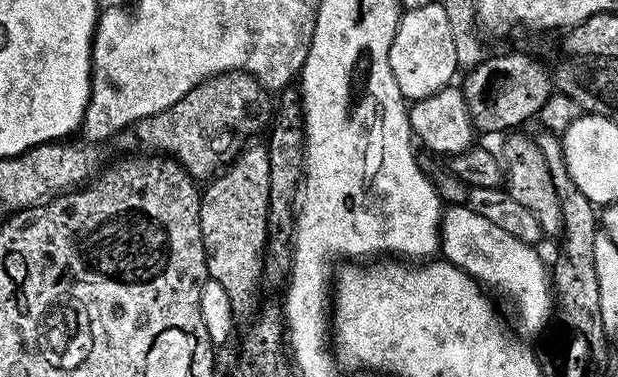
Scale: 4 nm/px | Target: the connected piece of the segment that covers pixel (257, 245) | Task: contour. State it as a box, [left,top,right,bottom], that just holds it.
[198,141,269,320]

